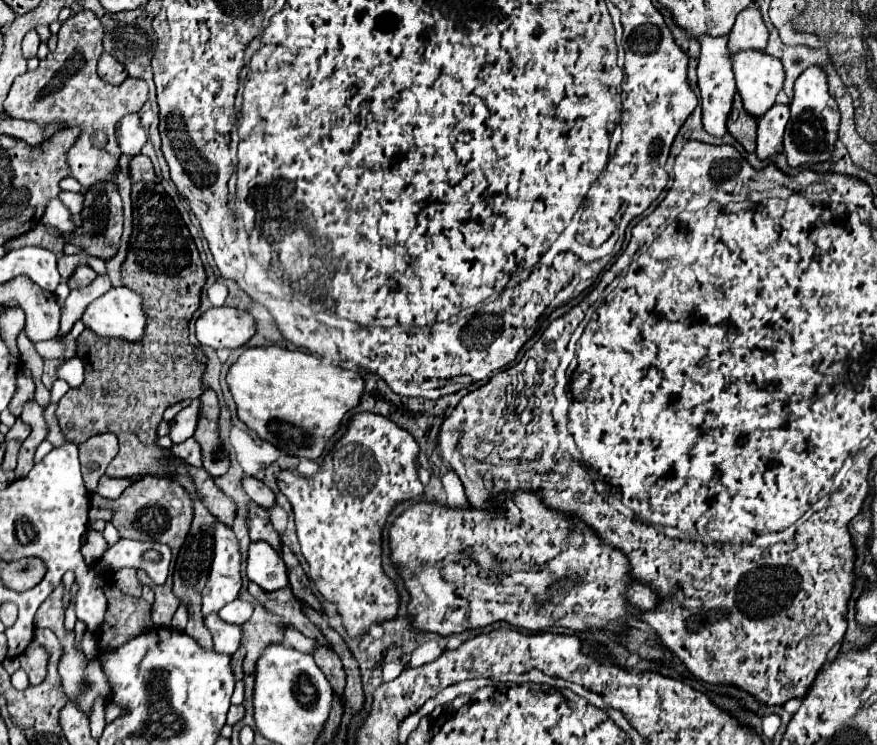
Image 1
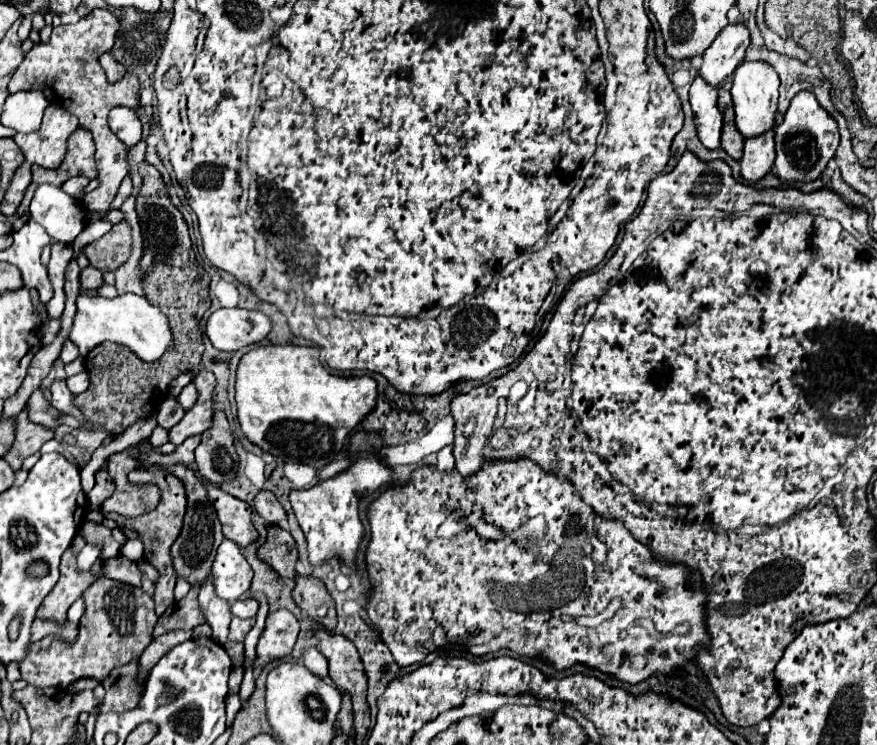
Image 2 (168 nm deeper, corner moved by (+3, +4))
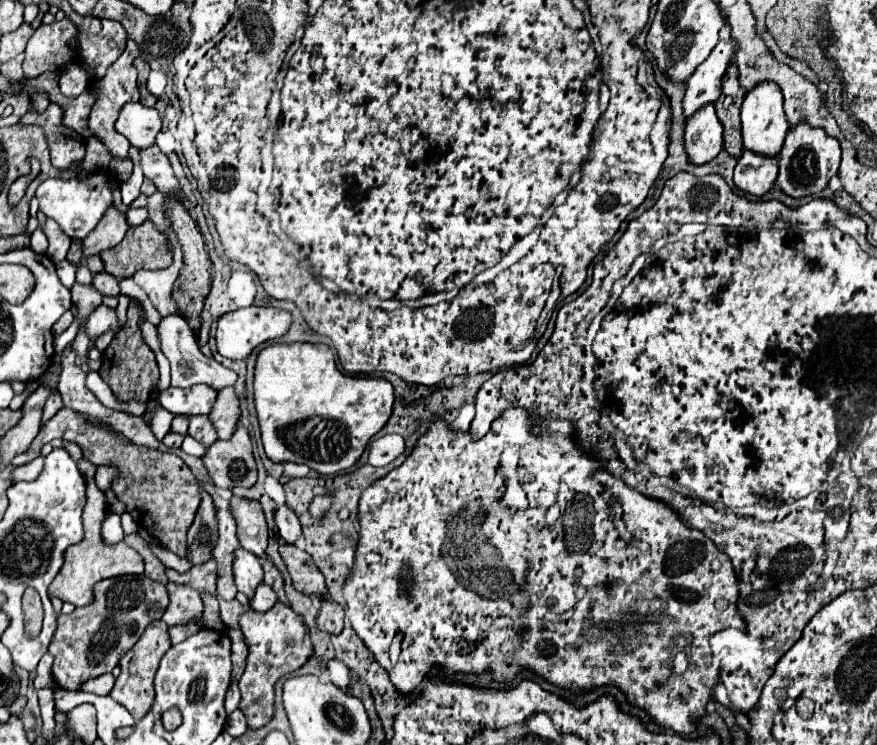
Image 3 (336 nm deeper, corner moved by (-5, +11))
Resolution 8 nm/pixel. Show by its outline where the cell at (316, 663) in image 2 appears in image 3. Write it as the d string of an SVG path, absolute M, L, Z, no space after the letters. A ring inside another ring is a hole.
M332 658L330 662L328 662L328 672L330 672L330 680L338 686L338 688L346 688L348 686L348 682L350 682L350 668L344 664L344 662L340 662L338 658Z

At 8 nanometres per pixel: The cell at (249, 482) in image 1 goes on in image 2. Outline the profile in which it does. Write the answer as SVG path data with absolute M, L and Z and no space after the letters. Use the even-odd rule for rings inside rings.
M260 491L254 499L254 505L256 505L256 511L258 515L264 519L266 525L274 527L274 525L280 525L282 521L286 521L286 511L284 507L276 501L276 497L272 497L272 493L268 491Z

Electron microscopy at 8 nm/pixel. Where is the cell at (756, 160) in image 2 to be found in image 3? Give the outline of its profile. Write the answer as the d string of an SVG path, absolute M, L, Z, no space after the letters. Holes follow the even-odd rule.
M744 150L734 170L734 184L750 194L762 196L778 176L778 158L764 158L764 154L752 154Z

